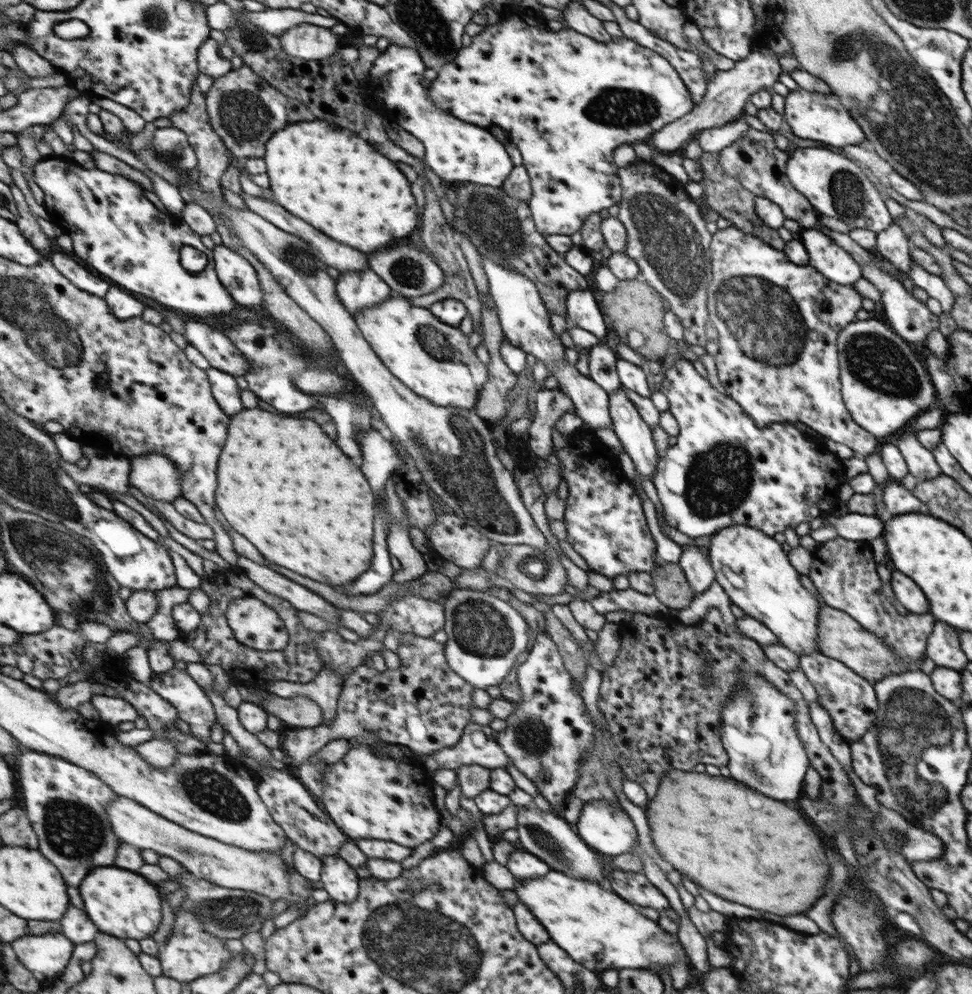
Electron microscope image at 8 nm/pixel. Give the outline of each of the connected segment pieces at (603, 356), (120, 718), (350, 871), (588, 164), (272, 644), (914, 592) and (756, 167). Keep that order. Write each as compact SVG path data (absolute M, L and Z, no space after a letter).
M603 341L588 350L591 379L611 396L622 387L616 370L619 356Z
M96 694L92 703L100 712L102 722L110 728L117 727L122 722L136 722L141 715L130 700L122 697L112 698L112 696Z
M341 855L324 856L322 882L331 899L340 903L354 903L358 895L358 874L352 864Z
M517 6L510 10L498 23L485 25L483 30L471 38L470 46L460 49L456 58L440 67L437 77L432 80L430 86L430 99L436 103L436 107L451 113L452 116L459 117L460 120L467 121L479 127L488 128L491 125L499 126L508 136L507 140L512 142L521 153L523 168L527 171L531 180L532 199L527 203L531 213L534 214L535 227L548 236L550 234L565 234L571 236L575 232L582 230L584 223L594 214L608 210L616 204L620 204L623 198L623 186L620 186L620 178L616 174L618 168L612 162L612 152L626 142L634 140L643 141L650 134L659 132L662 127L666 127L672 121L682 119L684 115L690 114L695 108L695 101L692 100L691 92L684 84L679 73L667 57L660 56L654 49L646 48L640 43L636 43L628 37L614 37L610 41L597 41L584 33L576 32L574 29L552 28L547 19L540 12L532 11L532 8Z
M256 597L232 601L228 609L231 628L247 646L260 651L286 651L291 633L273 606Z
M892 569L891 571L891 586L893 588L895 598L898 602L908 610L911 614L928 614L928 600L922 594L922 590L900 571Z
M752 127L740 136L737 142L724 148L719 154L721 165L725 172L740 181L757 198L766 198L777 205L786 219L794 220L801 228L811 229L819 222L819 215L810 202L789 182L787 173L788 151L779 150L774 136L766 132L759 132Z

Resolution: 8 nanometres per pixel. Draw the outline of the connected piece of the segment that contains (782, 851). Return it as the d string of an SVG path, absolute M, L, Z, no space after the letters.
M671 769L662 775L662 782L664 784L659 783L660 792L648 802L646 818L656 850L674 870L724 900L778 916L800 914L822 896L830 872L828 860L824 848L820 858L820 836L798 810L792 810L778 800L770 800L732 778Z

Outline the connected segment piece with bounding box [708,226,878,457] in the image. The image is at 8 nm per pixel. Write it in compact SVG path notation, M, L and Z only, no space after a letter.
M730 226L724 229L718 229L714 234L714 242L712 249L712 267L715 280L712 280L711 288L708 291L708 298L710 298L711 321L718 331L719 350L714 356L717 368L717 374L722 386L730 395L739 401L739 404L759 426L767 426L771 423L791 423L796 422L814 429L824 438L830 438L834 442L846 444L853 452L862 456L870 455L876 450L878 440L869 433L864 427L858 425L851 417L844 404L841 393L840 382L840 363L838 362L838 347L836 346L838 334L844 326L848 326L850 322L857 320L856 314L858 310L863 308L864 296L858 290L854 289L852 285L840 285L835 281L828 280L824 277L818 269L814 269L812 265L797 265L787 256L783 250L776 249L769 245L762 238L754 236L752 233L745 233L743 229Z

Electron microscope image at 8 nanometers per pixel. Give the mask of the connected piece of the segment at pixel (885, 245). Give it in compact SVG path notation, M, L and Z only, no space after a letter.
M898 223L877 232L875 248L880 256L884 256L892 266L896 266L898 271L909 277L912 258L909 253L908 238Z

